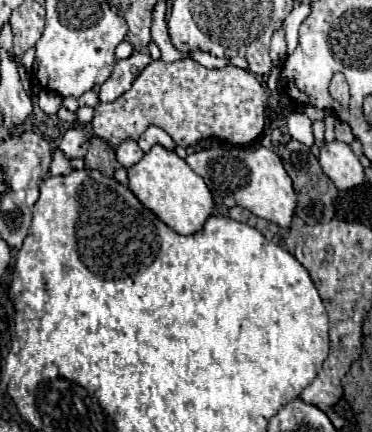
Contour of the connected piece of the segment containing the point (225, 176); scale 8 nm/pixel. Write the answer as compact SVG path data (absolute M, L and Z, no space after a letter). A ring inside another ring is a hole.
M223 142L223 146L213 146L189 154L185 162L205 180L207 188L213 194L221 198L233 194L239 206L281 228L287 228L291 224L297 206L297 196L291 186L291 178L283 168L281 158L273 150L265 146L249 148L249 146L233 146Z

